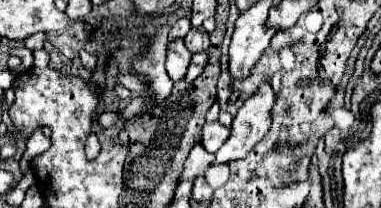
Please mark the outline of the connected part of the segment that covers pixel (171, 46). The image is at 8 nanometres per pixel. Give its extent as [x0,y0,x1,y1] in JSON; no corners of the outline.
[166,39,192,81]

